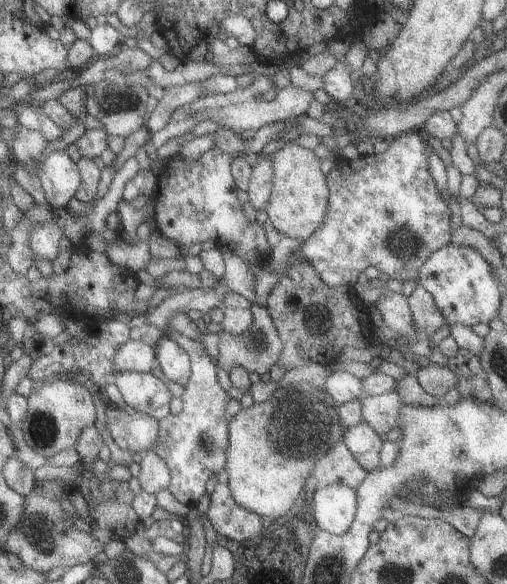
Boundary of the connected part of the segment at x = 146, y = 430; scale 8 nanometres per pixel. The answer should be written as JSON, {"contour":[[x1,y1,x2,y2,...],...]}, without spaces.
{"contour":[[107,402,105,426,116,447,131,454,150,451,158,434,158,422,144,413,124,412]]}

